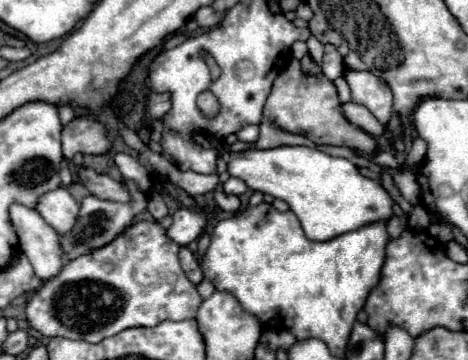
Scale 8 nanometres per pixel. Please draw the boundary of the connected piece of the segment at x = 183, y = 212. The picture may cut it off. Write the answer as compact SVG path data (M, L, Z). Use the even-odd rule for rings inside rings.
M178 208L172 214L172 224L166 230L166 236L180 246L188 246L196 240L206 226L206 214L198 208Z

